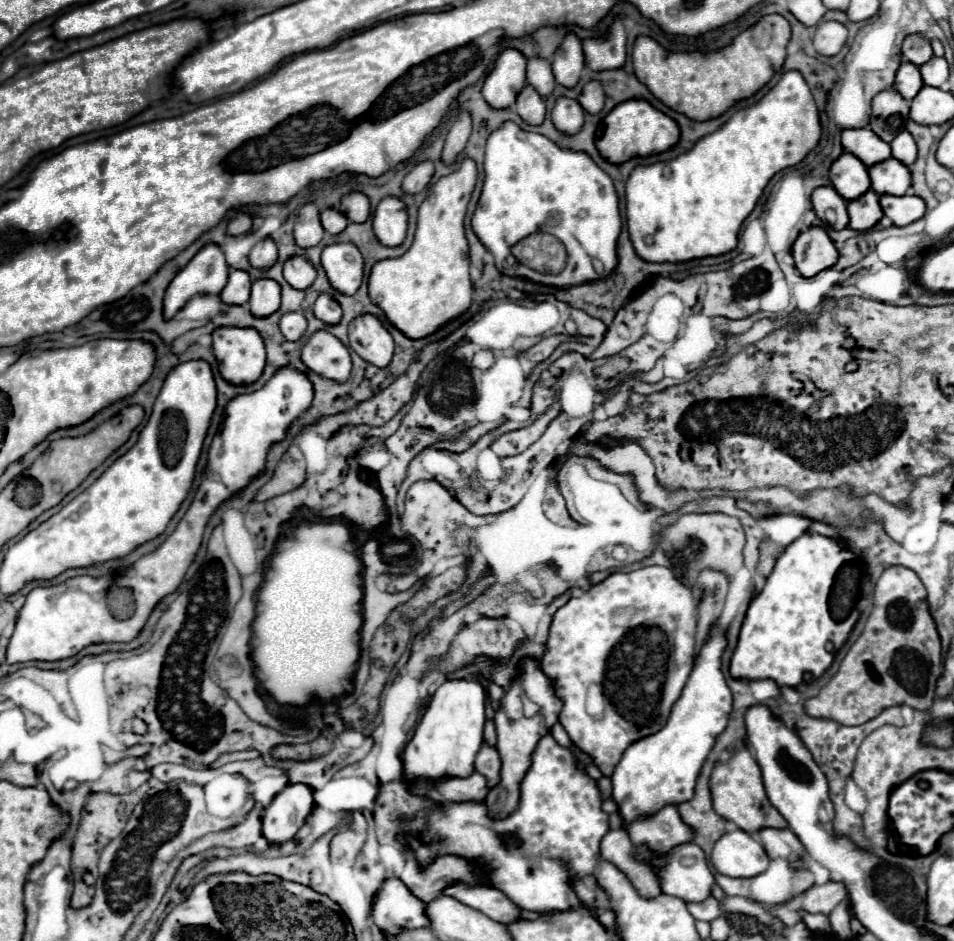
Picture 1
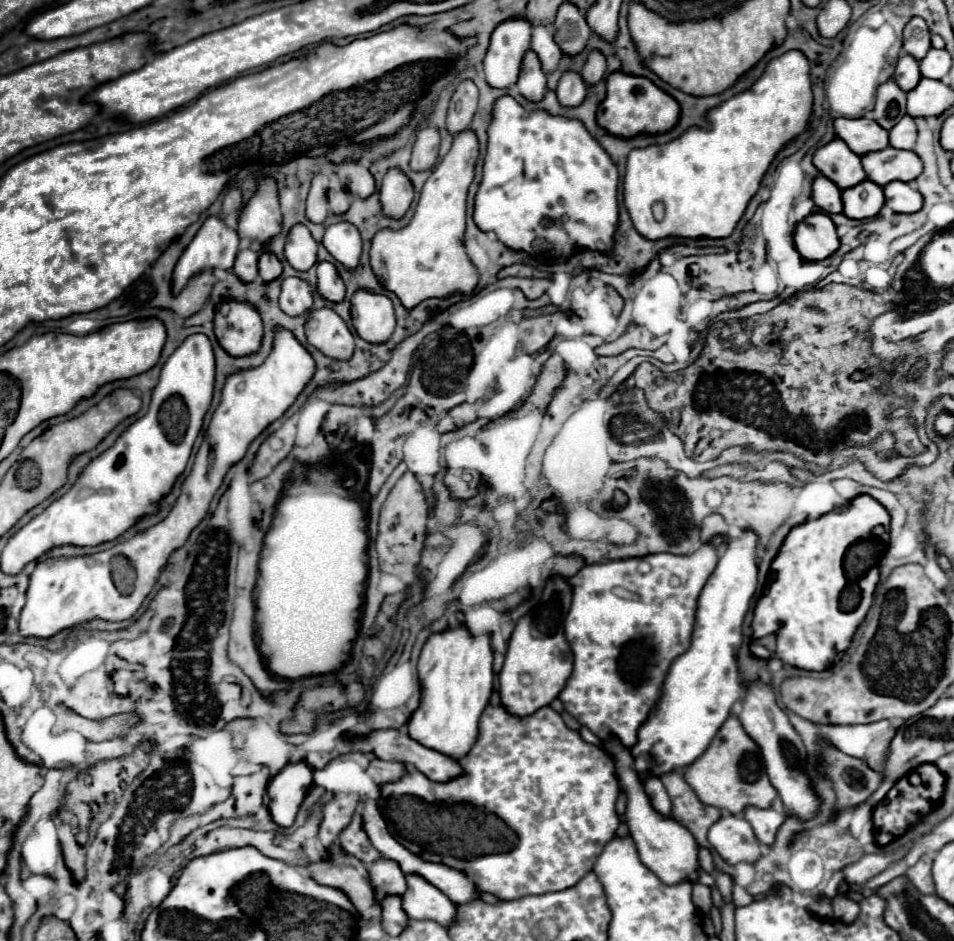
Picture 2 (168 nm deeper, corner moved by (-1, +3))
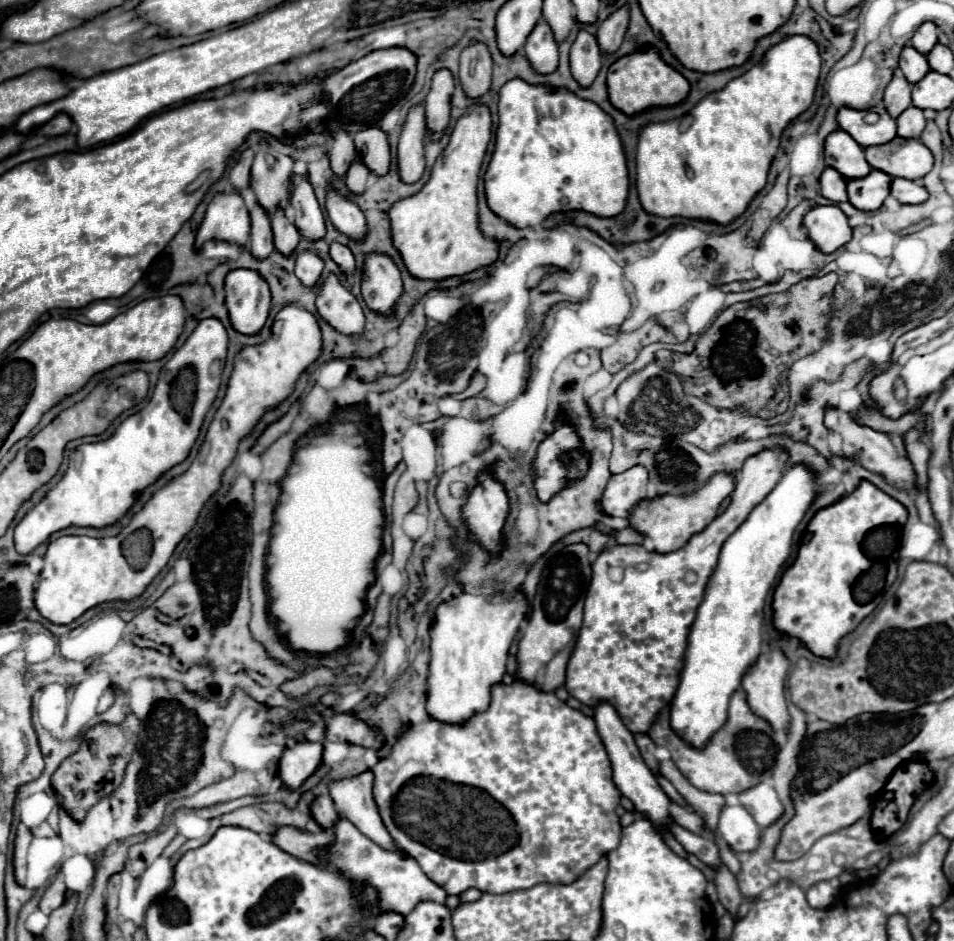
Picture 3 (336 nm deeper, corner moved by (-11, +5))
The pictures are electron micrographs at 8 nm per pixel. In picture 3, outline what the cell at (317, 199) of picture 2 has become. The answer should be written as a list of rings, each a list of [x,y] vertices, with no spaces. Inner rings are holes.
[[[339,130],[333,136],[333,144],[329,150],[329,158],[331,158],[331,168],[333,174],[343,176],[347,172],[347,168],[351,166],[353,158],[355,158],[355,144],[353,144],[353,136],[347,130]]]

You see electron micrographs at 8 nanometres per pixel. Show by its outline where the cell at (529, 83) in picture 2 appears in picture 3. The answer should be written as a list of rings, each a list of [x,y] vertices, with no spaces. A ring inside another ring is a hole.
[[[539,20],[537,26],[533,28],[533,32],[527,36],[525,42],[525,54],[529,58],[529,62],[533,64],[533,68],[541,74],[549,74],[557,68],[557,42],[553,38],[551,26],[545,20]]]

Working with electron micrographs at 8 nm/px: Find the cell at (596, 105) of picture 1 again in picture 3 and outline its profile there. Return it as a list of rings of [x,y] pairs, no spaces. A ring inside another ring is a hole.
[[[621,6],[619,10],[611,12],[605,22],[601,22],[597,30],[597,40],[603,52],[615,52],[621,46],[621,40],[627,32],[629,24],[629,6]]]

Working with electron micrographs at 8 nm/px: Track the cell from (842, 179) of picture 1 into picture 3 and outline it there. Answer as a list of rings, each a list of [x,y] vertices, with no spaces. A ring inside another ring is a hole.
[[[835,130],[825,140],[825,162],[827,166],[841,172],[847,180],[863,178],[871,172],[863,156],[863,148],[843,130]]]

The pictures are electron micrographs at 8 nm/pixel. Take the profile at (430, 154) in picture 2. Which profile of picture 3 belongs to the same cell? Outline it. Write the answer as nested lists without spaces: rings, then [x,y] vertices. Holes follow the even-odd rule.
[[[441,68],[431,78],[431,90],[425,98],[427,108],[427,128],[433,138],[439,138],[449,124],[453,94],[453,74],[447,68]]]

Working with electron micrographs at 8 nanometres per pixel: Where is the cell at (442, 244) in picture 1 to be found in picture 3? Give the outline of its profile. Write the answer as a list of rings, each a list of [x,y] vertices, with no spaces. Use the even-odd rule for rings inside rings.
[[[487,106],[469,108],[449,136],[449,144],[437,156],[429,180],[409,198],[397,200],[389,212],[393,244],[399,248],[407,270],[417,278],[441,280],[461,276],[497,260],[499,246],[479,230],[477,180],[487,144],[491,140],[491,114]]]

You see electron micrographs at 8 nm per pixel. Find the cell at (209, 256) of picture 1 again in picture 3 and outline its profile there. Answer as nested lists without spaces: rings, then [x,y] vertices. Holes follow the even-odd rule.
[[[237,190],[225,194],[215,194],[209,202],[205,218],[197,232],[197,248],[201,248],[207,240],[225,240],[237,246],[245,246],[249,240],[249,212],[245,202]]]

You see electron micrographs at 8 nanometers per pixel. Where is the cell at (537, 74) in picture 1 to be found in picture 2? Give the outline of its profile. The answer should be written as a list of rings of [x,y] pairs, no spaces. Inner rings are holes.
[[[545,26],[533,28],[533,40],[531,40],[531,50],[541,58],[541,68],[545,74],[551,74],[557,70],[557,64],[561,60],[561,50],[553,40],[553,32]]]

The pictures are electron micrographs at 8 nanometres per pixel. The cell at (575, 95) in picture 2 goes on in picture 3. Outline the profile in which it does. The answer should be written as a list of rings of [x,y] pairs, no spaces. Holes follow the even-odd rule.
[[[579,30],[571,46],[571,72],[581,86],[591,86],[601,68],[601,50],[597,36],[587,30]]]

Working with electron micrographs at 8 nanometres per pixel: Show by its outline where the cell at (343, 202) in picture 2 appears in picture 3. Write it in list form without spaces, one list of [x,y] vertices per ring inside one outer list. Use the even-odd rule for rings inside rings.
[[[355,156],[351,162],[351,168],[347,170],[347,188],[355,194],[361,194],[365,190],[365,182],[369,174],[371,170],[363,164],[363,160],[359,160],[359,156]]]

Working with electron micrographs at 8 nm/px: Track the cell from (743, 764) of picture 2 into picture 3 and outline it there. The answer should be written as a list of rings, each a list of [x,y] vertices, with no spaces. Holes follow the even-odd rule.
[[[739,688],[731,696],[727,722],[723,724],[723,728],[719,728],[709,738],[709,742],[705,746],[695,748],[695,746],[687,744],[685,740],[681,740],[671,730],[669,706],[665,706],[657,714],[657,720],[649,728],[649,736],[653,738],[655,744],[661,744],[661,746],[667,744],[667,748],[673,756],[673,762],[683,772],[683,776],[687,776],[691,780],[691,784],[695,784],[697,788],[703,788],[707,792],[715,792],[715,794],[741,792],[763,780],[769,780],[773,774],[773,768],[775,768],[775,760],[777,760],[777,744],[773,740],[773,730],[767,724],[767,720],[763,720],[751,712],[751,708],[747,704],[747,694],[743,692],[743,688]]]

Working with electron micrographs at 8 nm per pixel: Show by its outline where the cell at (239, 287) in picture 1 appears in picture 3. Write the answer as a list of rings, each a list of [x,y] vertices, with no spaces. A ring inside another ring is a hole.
[[[255,204],[251,210],[251,238],[249,238],[249,250],[255,258],[267,258],[273,250],[273,230],[271,230],[271,218],[265,212],[263,206]]]

